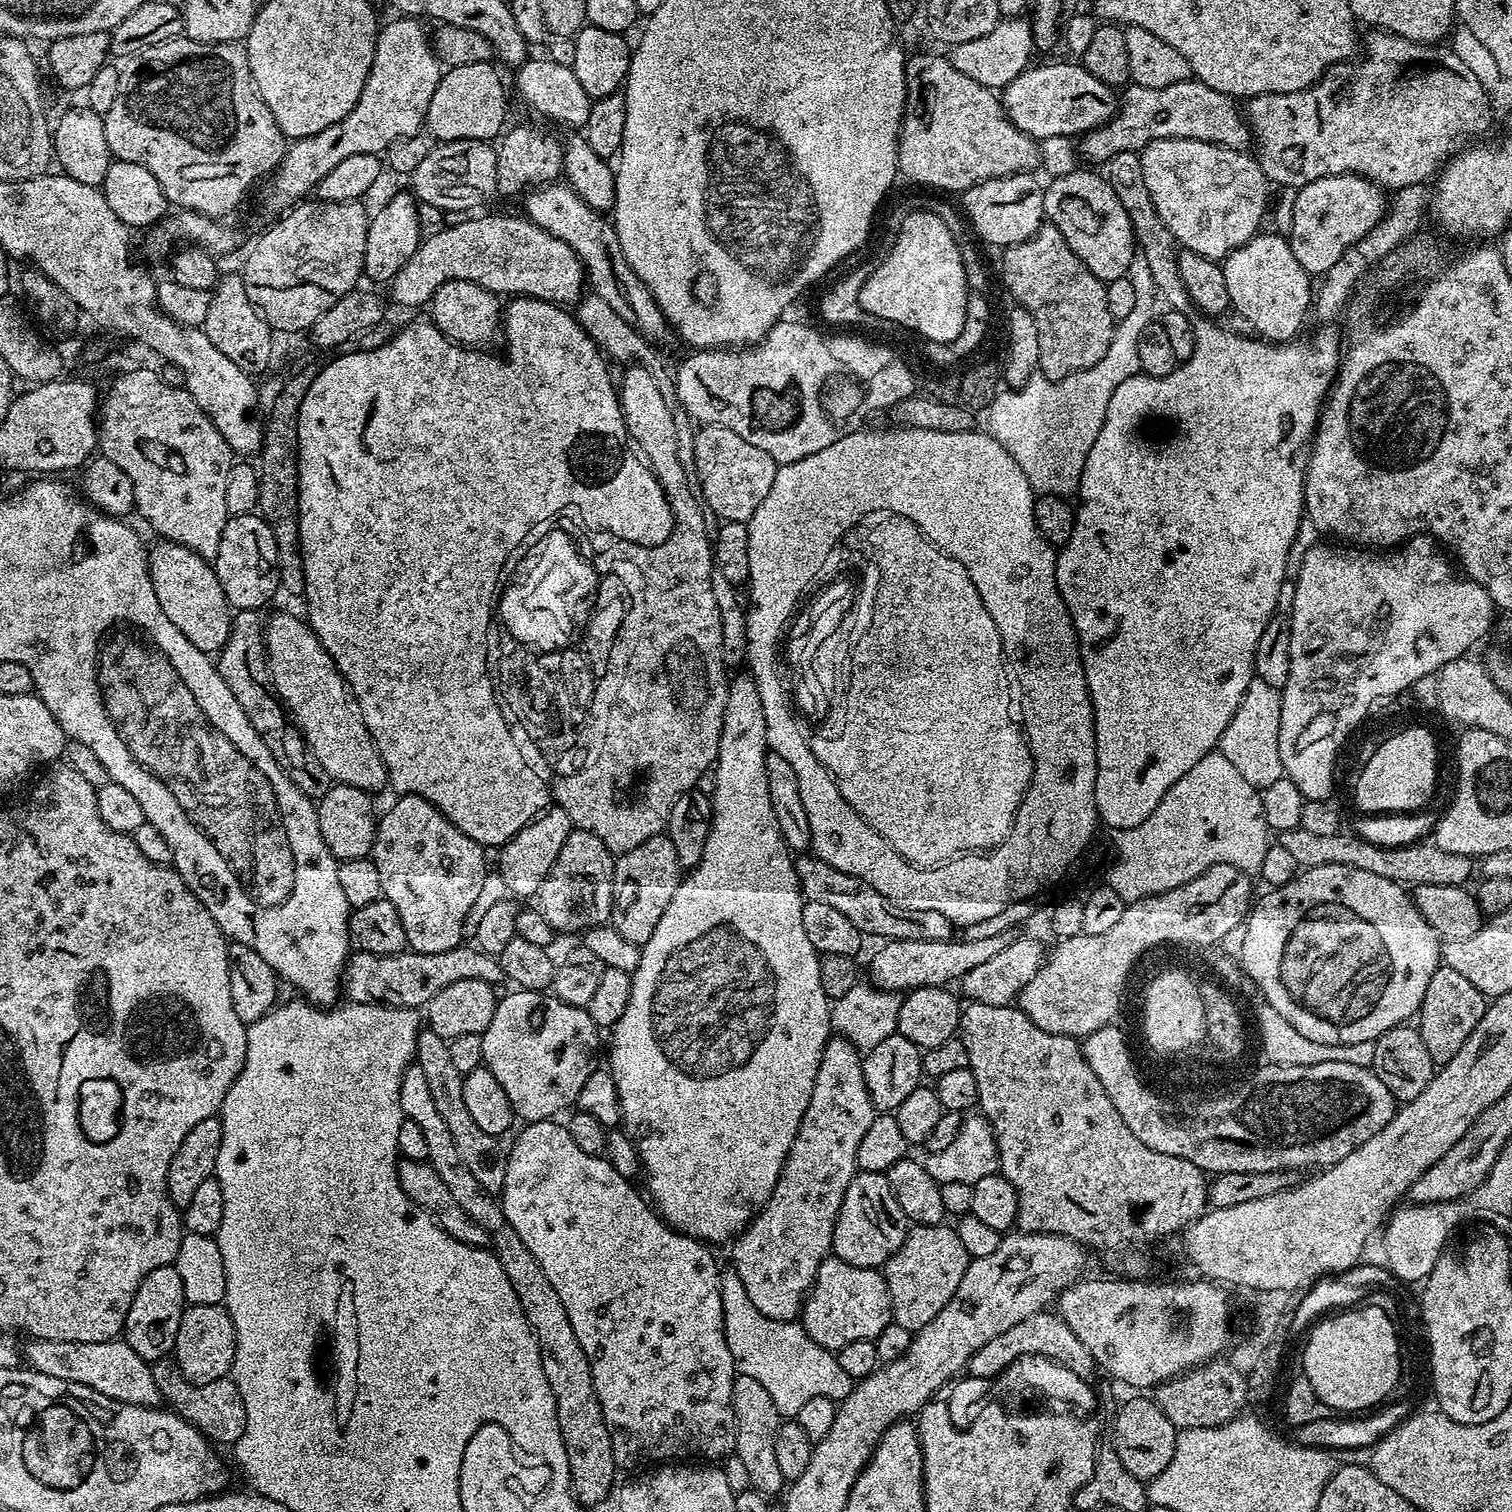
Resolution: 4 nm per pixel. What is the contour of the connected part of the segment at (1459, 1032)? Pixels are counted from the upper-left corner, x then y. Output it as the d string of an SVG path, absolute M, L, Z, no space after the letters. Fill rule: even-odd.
M1443 966L1434 970L1434 978L1430 978L1430 986L1426 986L1418 1013L1420 1037L1422 1042L1426 1042L1426 1050L1430 1050L1433 1065L1443 1066L1458 1054L1458 1050L1462 1050L1462 1042L1466 1042L1474 1026L1478 1026L1485 1007L1484 995L1474 990L1474 985L1462 978L1462 974Z

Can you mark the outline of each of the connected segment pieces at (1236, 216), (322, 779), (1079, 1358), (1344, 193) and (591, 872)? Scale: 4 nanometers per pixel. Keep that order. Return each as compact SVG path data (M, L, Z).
M1190 138L1155 140L1141 148L1138 155L1142 162L1142 174L1146 178L1146 190L1150 190L1150 198L1154 198L1158 214L1162 214L1162 222L1170 226L1170 234L1174 234L1181 249L1223 262L1230 253L1250 242L1250 238L1261 231L1260 223L1268 212L1270 181L1255 155Z
M240 610L233 615L232 633L228 635L224 647L220 649L215 665L222 674L222 682L230 686L230 694L238 698L242 714L250 718L250 726L254 726L262 742L266 742L270 754L274 754L274 762L278 762L278 766L288 775L290 782L294 782L294 786L302 790L302 794L306 794L309 798L319 798L332 789L333 781L308 749L304 737L300 735L300 729L296 727L284 705L274 695L269 677L261 667L265 663L266 653L260 615L261 613L256 610Z
M1045 1310L1018 1322L1018 1326L1010 1326L1010 1330L1005 1330L1003 1334L998 1334L998 1338L993 1338L991 1342L986 1342L982 1350L978 1350L970 1358L967 1371L973 1376L996 1378L1001 1375L1012 1363L1022 1355L1044 1355L1051 1358L1062 1358L1072 1352L1070 1367L1082 1377L1091 1377L1094 1361L1090 1350L1078 1342L1078 1334L1066 1326L1066 1322L1055 1311Z
M1361 176L1318 178L1301 186L1295 196L1292 233L1287 233L1286 239L1294 250L1294 258L1316 278L1323 277L1348 247L1371 233L1386 211L1385 189Z
M581 828L569 834L538 893L538 910L546 922L550 922L553 933L583 934L589 928L599 928L611 921L615 865L614 853L602 842L602 838L598 838L598 834L590 834Z

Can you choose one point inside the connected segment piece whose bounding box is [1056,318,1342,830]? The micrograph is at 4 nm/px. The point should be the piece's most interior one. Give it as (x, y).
(1192, 495)

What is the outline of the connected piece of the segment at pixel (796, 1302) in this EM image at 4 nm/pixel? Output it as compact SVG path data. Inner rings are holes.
M829 1039L818 1066L818 1074L814 1078L810 1102L802 1114L798 1134L784 1160L784 1169L774 1186L774 1194L770 1194L770 1198L752 1217L748 1227L731 1245L731 1267L742 1278L742 1286L746 1286L750 1302L754 1302L754 1306L758 1306L758 1310L762 1310L766 1318L795 1321L799 1317L800 1309L804 1307L804 1298L812 1289L812 1283L818 1274L818 1266L822 1266L824 1259L832 1252L834 1222L838 1218L846 1186L850 1186L858 1171L858 1146L862 1143L866 1130L870 1130L870 1122L876 1115L878 1113L872 1106L866 1086L861 1053L846 1039Z

